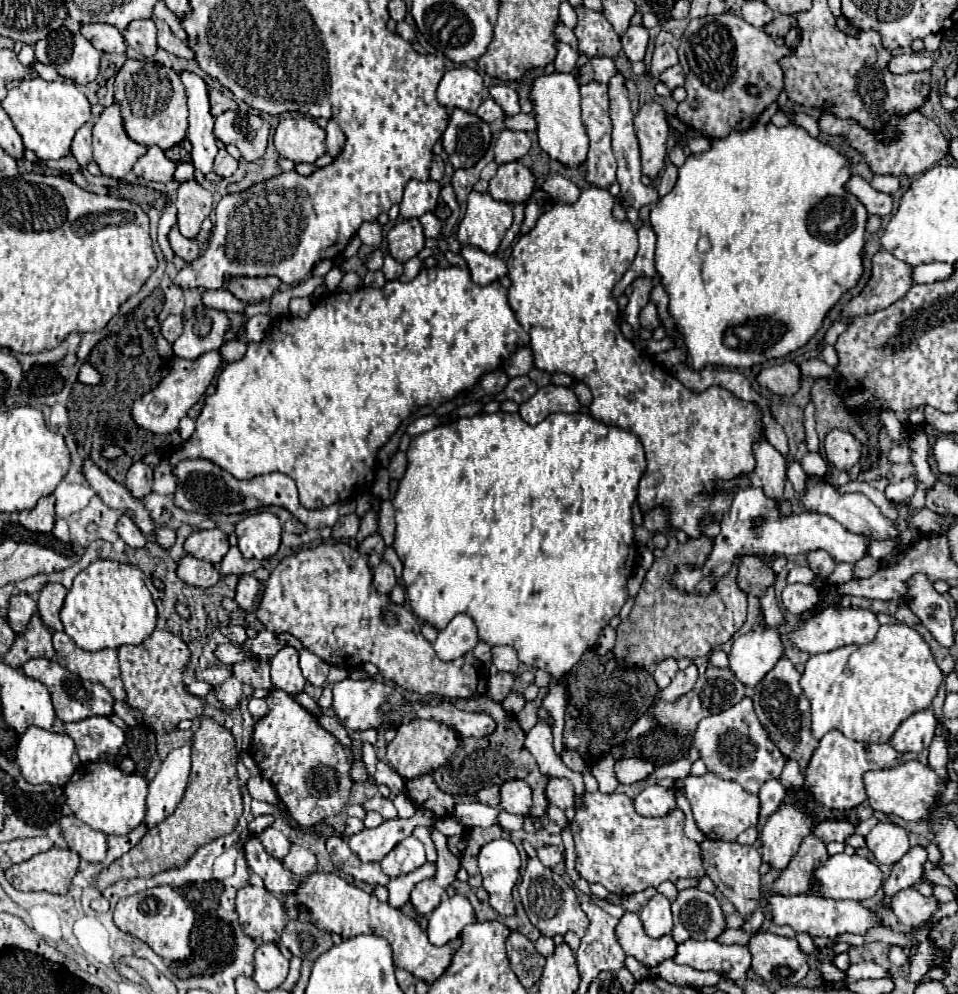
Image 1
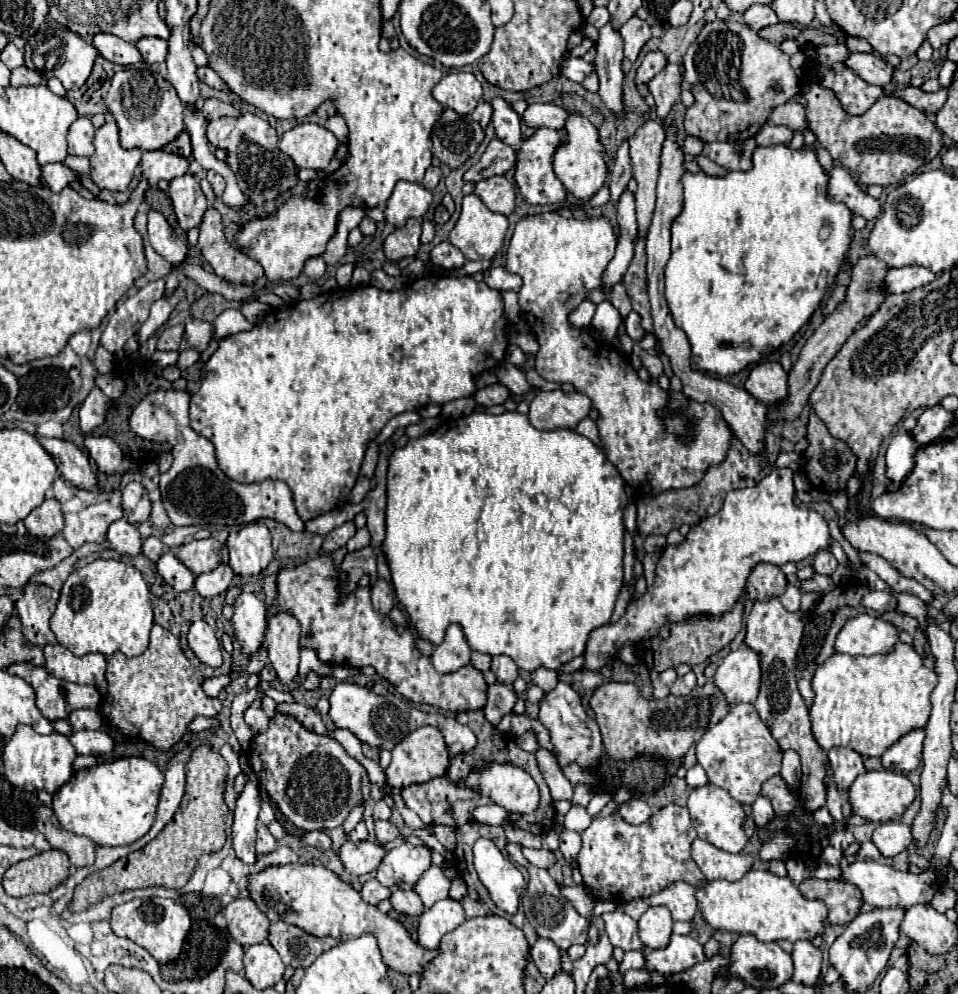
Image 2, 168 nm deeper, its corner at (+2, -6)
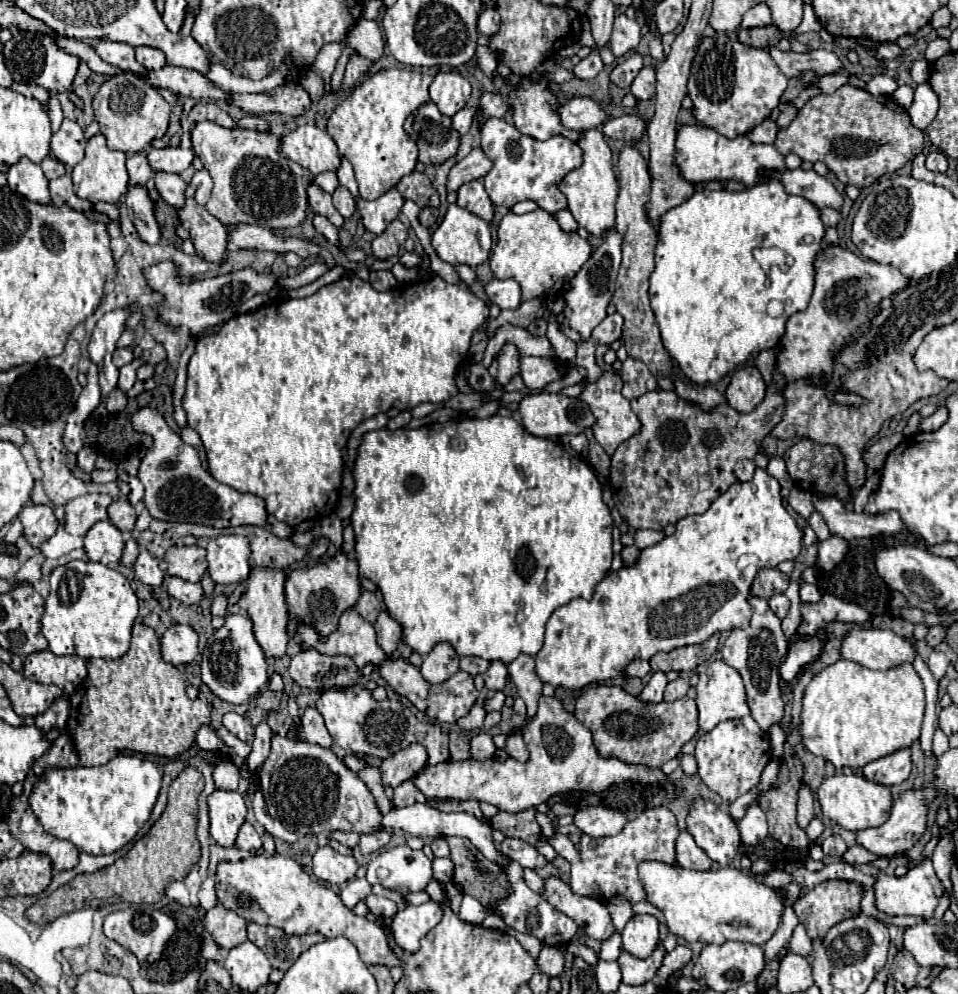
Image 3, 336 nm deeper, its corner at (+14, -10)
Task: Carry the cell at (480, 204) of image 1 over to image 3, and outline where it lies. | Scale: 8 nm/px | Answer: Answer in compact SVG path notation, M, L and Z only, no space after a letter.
M449 205L447 215L443 219L443 223L437 227L437 231L433 233L433 249L437 251L437 255L451 263L451 265L469 265L469 267L477 267L479 263L489 259L491 253L491 231L489 231L489 223L483 221L481 217L469 213L467 209L461 209L459 205Z

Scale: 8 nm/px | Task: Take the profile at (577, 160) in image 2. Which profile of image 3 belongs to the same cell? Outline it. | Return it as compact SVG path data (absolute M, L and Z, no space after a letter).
M599 129L585 131L583 139L577 143L583 149L583 165L571 171L569 175L565 175L563 181L559 183L559 189L567 197L569 211L573 213L579 227L585 227L591 235L599 237L615 227L615 201L617 201L619 185L613 175L611 149Z

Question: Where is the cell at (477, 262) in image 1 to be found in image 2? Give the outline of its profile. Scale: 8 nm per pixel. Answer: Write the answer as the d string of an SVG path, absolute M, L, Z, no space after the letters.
M489 267L489 271L483 273L483 281L491 287L491 289L497 289L497 291L517 291L521 287L521 277L509 273L507 269L503 267Z

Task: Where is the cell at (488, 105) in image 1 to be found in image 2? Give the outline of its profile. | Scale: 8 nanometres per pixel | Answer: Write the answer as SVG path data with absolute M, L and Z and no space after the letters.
M481 101L477 105L477 109L471 113L471 117L485 129L489 123L491 123L491 117L493 117L493 107L487 103L487 101Z

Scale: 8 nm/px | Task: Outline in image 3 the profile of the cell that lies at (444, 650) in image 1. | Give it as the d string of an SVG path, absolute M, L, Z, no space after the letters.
M437 643L421 665L421 673L429 683L443 683L457 671L459 671L459 657L449 643Z

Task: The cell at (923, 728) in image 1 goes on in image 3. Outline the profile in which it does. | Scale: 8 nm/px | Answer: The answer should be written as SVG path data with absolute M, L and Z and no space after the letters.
M901 749L887 757L875 759L863 767L865 779L891 787L895 783L903 783L911 773L911 751Z

